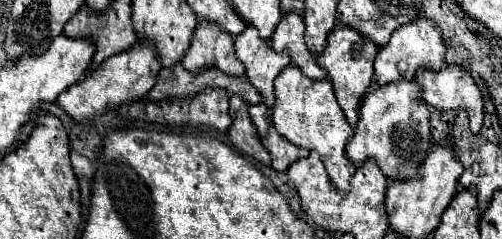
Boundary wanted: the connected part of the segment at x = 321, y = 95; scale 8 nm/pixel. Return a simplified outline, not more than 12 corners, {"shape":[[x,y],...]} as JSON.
{"shape":[[295,64],[275,78],[273,122],[317,150],[339,190],[357,166],[353,128],[331,80],[311,82]]}

